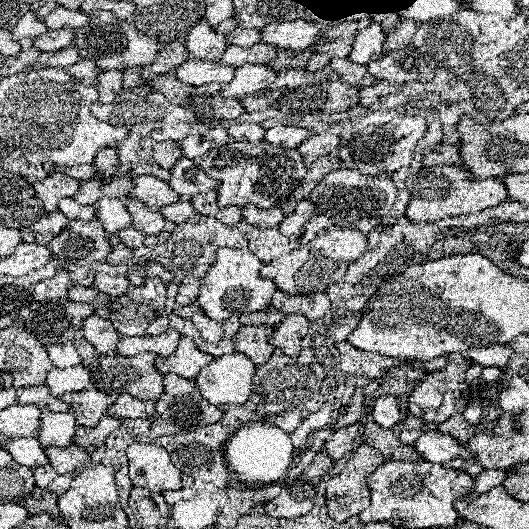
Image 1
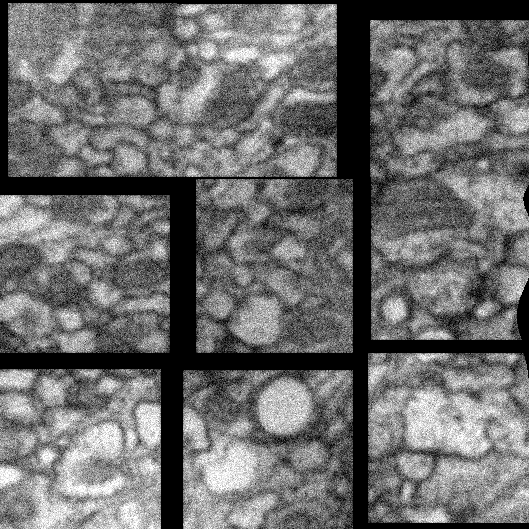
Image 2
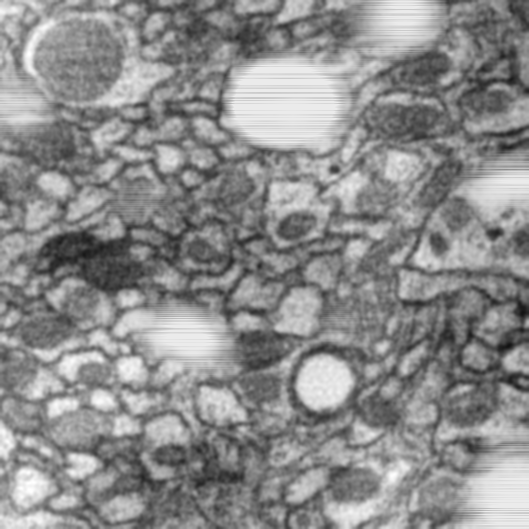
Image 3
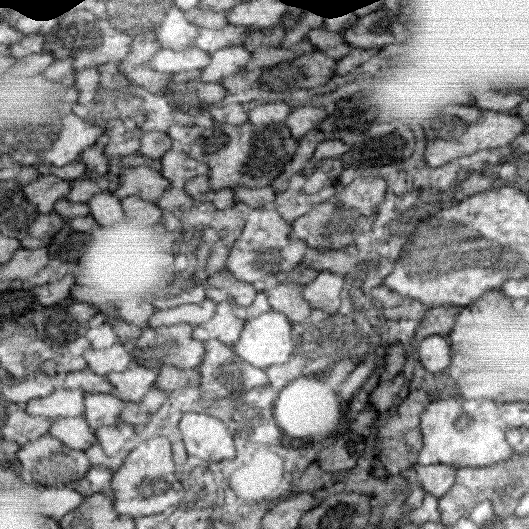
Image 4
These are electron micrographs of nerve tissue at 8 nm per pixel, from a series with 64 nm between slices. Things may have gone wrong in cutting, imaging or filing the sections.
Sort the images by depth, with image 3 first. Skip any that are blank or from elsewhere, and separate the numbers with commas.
3, 1, 4, 2

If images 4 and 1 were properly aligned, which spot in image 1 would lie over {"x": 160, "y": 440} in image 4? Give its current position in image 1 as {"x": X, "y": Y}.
{"x": 104, "y": 466}

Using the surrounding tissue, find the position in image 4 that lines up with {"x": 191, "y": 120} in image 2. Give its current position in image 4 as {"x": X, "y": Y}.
{"x": 220, "y": 185}

